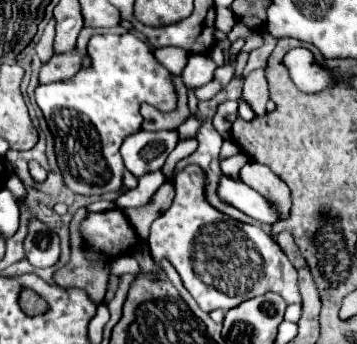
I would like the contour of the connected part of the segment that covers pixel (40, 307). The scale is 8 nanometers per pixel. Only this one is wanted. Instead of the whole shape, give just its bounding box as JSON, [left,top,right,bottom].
[20,291,48,315]

